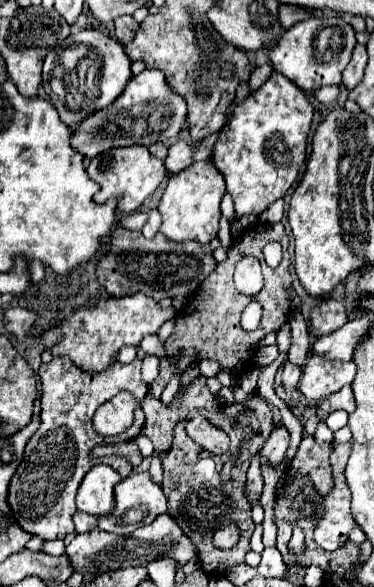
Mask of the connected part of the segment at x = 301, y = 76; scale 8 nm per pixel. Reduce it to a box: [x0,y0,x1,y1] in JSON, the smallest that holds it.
[269,16,355,92]

